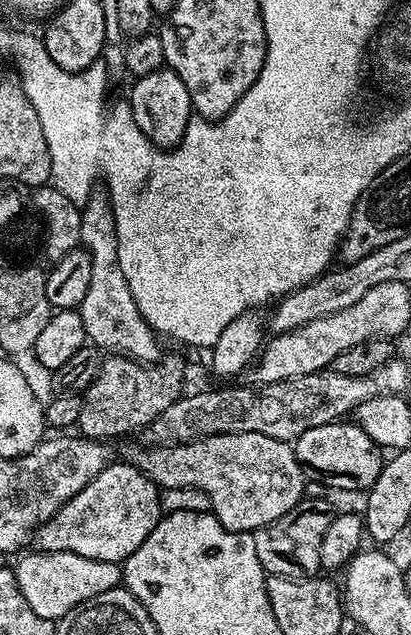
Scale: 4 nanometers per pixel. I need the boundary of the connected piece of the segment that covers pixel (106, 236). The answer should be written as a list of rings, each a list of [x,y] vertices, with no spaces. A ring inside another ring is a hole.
[[[100,192],[90,193],[81,210],[81,245],[91,259],[91,283],[79,308],[86,338],[98,350],[109,355],[128,357],[130,361],[138,363],[160,362],[163,357],[160,345],[162,342],[147,323],[147,319],[143,319],[135,303],[135,295],[131,295],[127,275],[123,275],[123,267],[119,267],[113,207],[109,204],[108,196]]]

